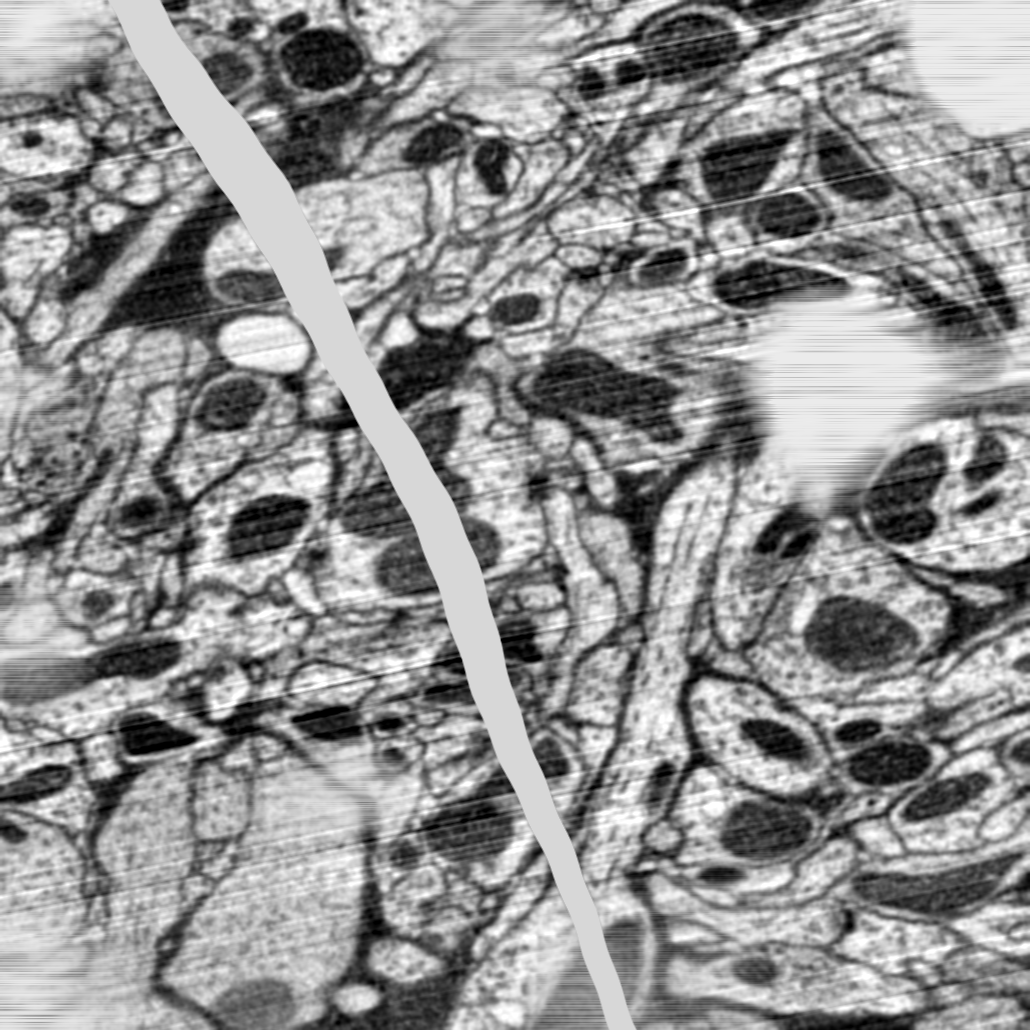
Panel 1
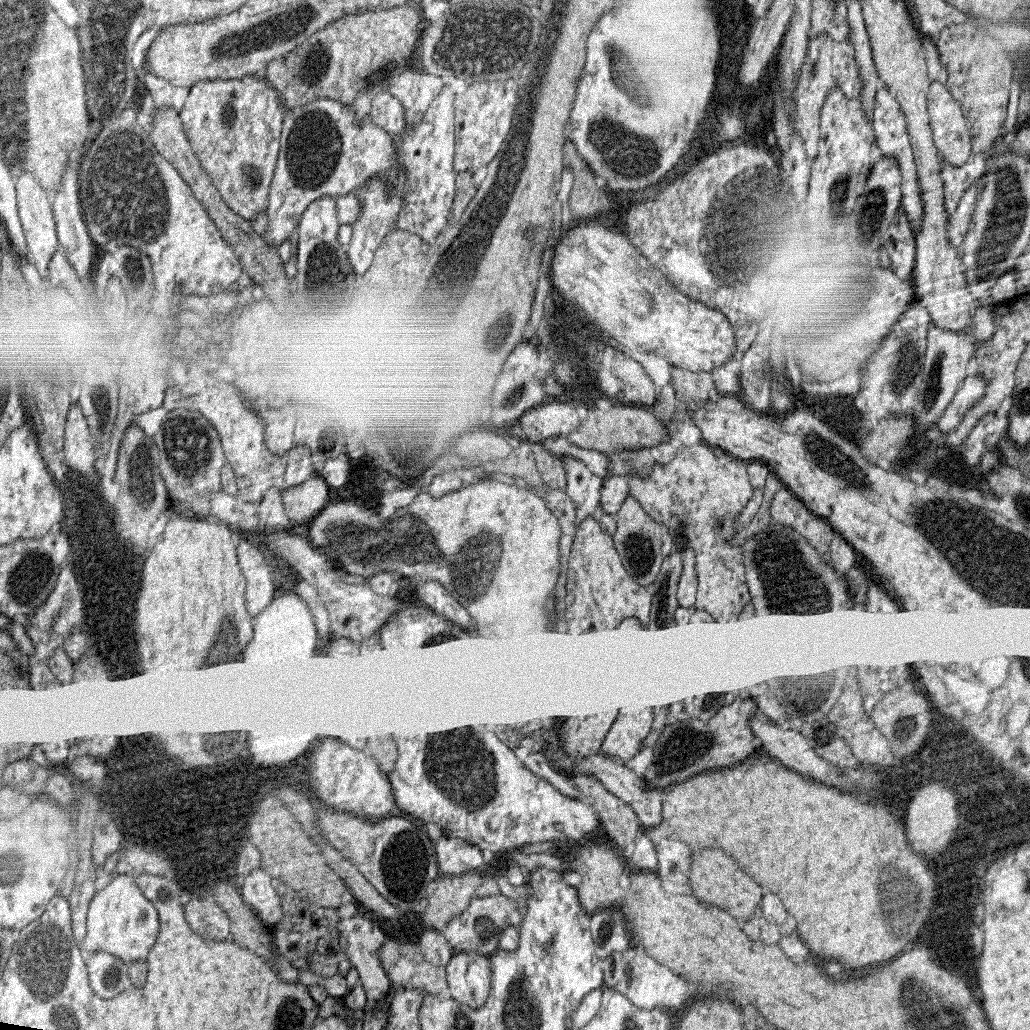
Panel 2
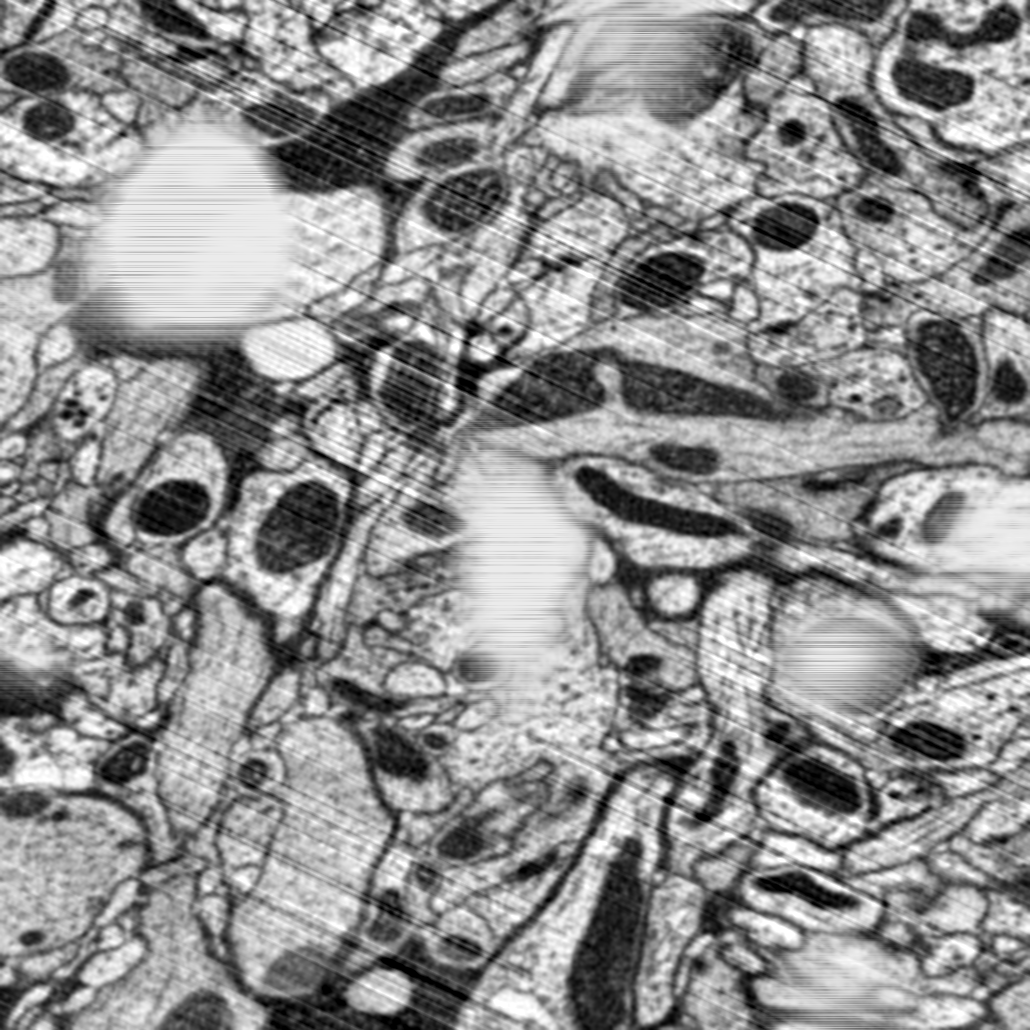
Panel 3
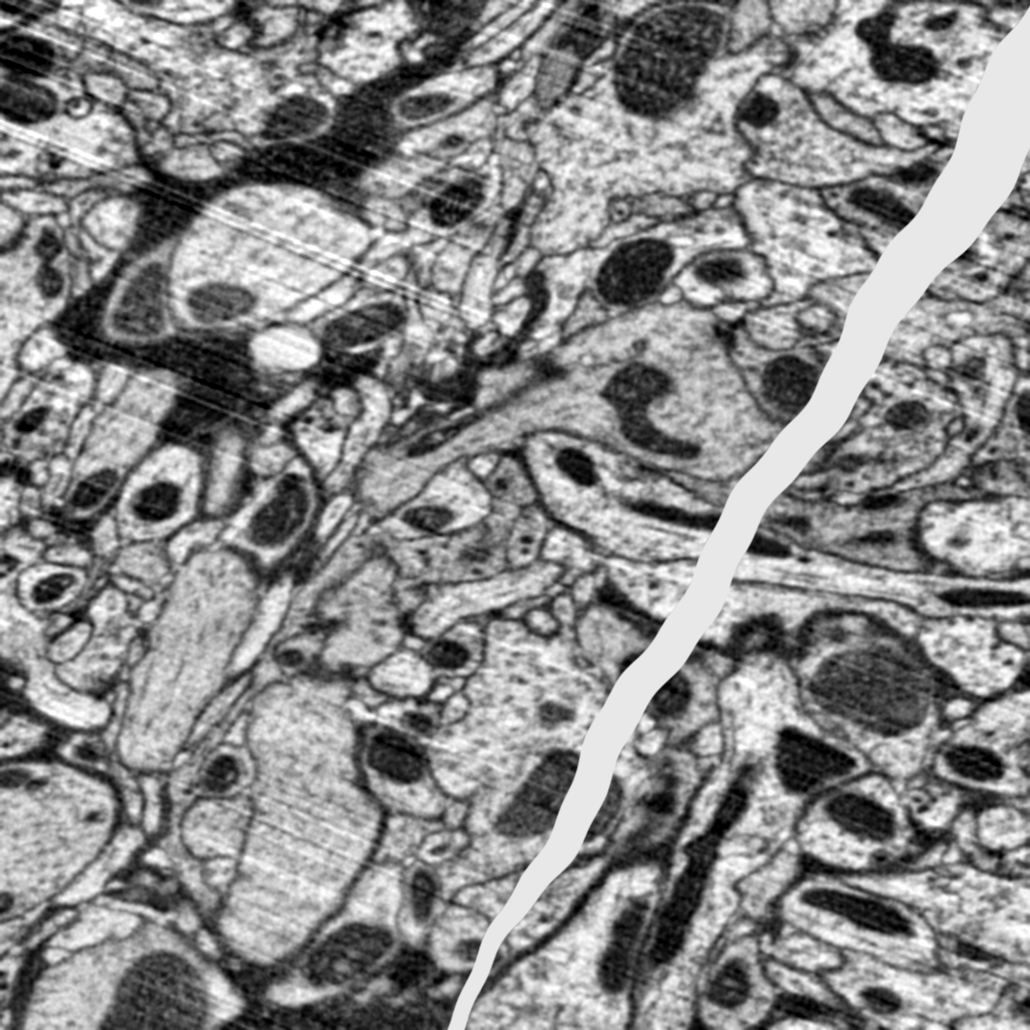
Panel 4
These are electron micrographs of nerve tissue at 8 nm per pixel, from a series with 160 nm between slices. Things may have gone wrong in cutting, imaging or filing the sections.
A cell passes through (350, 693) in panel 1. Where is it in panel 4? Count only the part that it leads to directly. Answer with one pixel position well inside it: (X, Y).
(406, 674)

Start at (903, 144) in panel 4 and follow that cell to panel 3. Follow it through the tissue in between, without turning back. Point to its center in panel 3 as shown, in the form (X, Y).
(921, 132)

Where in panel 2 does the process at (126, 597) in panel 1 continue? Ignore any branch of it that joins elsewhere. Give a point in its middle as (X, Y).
(479, 928)

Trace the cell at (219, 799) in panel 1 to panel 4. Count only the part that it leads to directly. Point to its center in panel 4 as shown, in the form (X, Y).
(214, 828)

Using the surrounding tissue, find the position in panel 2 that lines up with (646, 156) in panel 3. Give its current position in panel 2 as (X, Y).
(208, 260)

